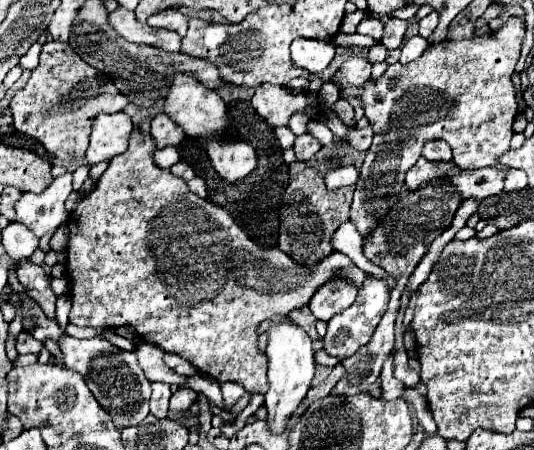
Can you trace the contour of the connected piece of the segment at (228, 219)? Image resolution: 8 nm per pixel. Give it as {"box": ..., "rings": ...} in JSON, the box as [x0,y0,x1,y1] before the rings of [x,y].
{"box":[66,128,366,394],"rings":[[[134,128],[130,132],[128,150],[110,160],[108,170],[100,176],[94,190],[70,212],[70,242],[66,250],[66,276],[72,284],[70,322],[82,328],[130,326],[142,340],[160,346],[164,352],[182,356],[198,372],[212,376],[218,384],[238,382],[250,394],[266,394],[268,366],[264,354],[258,352],[258,324],[274,314],[288,314],[310,302],[318,286],[336,276],[338,270],[348,270],[348,278],[352,278],[356,286],[364,282],[366,272],[356,268],[352,260],[340,252],[332,252],[320,266],[308,270],[292,262],[292,258],[278,248],[254,244],[224,208],[202,200],[188,190],[182,178],[158,168],[152,158],[154,150],[154,140],[140,128]]]}

